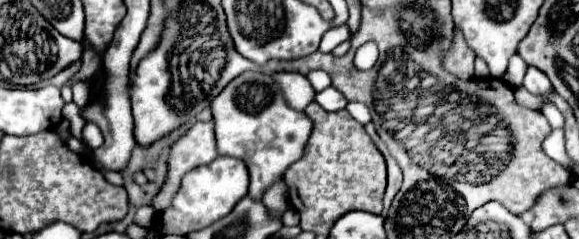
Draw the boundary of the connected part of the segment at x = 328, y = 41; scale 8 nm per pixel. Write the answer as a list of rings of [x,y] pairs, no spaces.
[[[347,24],[331,26],[331,28],[323,34],[321,44],[319,44],[319,50],[321,50],[321,52],[333,52],[333,48],[335,48],[337,44],[341,44],[343,40],[347,40],[349,36],[351,36],[351,32],[349,32],[349,26],[347,26]]]

